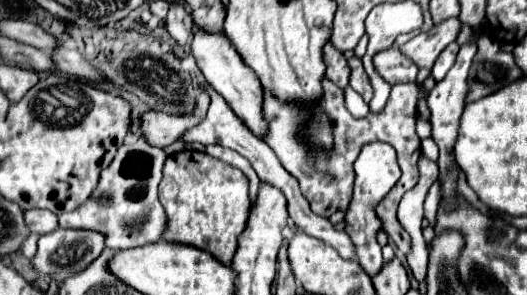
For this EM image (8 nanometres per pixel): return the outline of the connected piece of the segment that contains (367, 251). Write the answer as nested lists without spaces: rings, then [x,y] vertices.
[[[367,143],[361,147],[359,157],[353,163],[355,167],[355,189],[353,189],[353,199],[347,209],[345,221],[347,221],[347,233],[351,233],[351,239],[355,241],[355,249],[359,249],[359,263],[365,269],[369,277],[375,277],[383,269],[383,255],[381,247],[377,245],[377,235],[383,231],[383,221],[377,217],[375,207],[379,201],[391,191],[391,187],[399,181],[401,169],[397,165],[395,149],[387,143]]]

